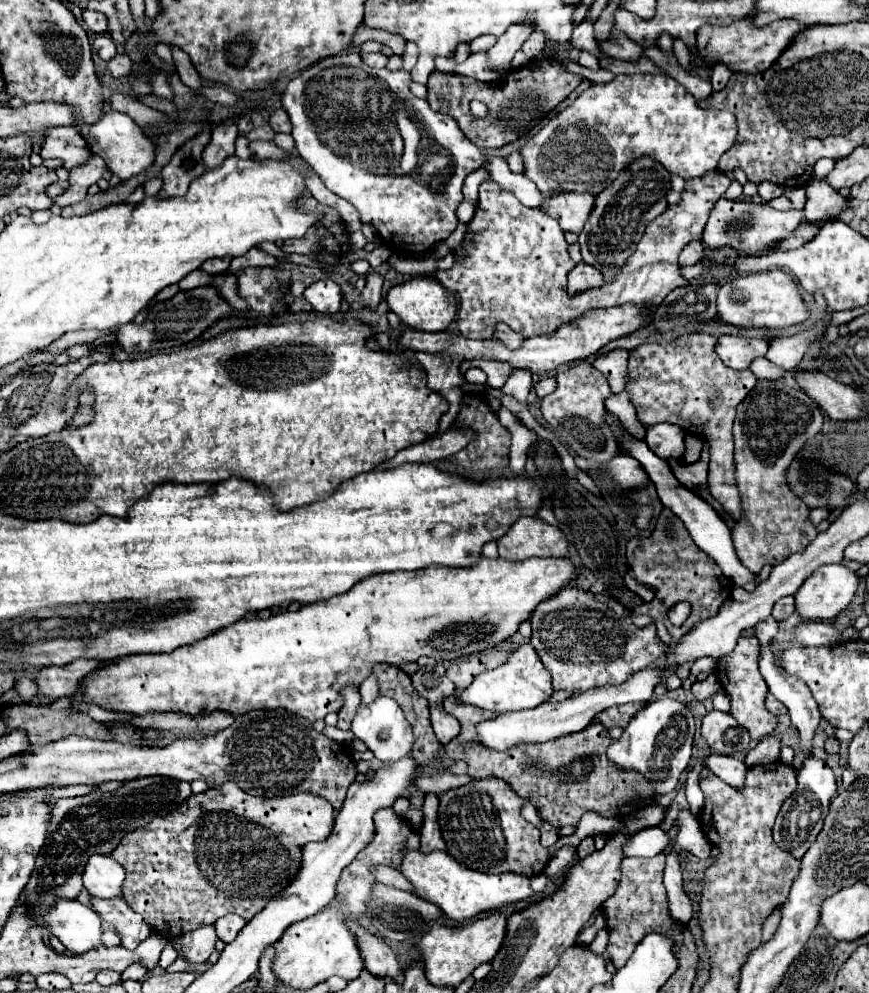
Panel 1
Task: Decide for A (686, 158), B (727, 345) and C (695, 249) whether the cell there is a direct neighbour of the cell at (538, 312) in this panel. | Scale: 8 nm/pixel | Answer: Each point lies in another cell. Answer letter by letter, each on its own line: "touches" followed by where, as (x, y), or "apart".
A: touches (701, 174)
B: apart
C: touches (684, 247)

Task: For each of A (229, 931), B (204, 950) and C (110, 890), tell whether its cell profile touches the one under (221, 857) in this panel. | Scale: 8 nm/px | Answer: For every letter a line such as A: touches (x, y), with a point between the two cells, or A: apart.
A: touches (231, 913)
B: touches (196, 928)
C: touches (122, 868)

